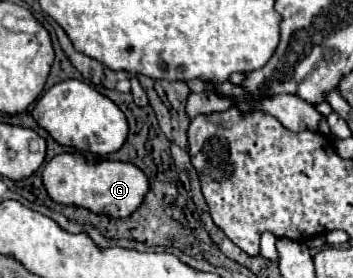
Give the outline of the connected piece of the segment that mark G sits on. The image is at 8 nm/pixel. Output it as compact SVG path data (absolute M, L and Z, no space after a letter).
M63 152L51 158L43 168L43 184L47 194L57 204L81 206L95 214L107 214L113 218L125 218L133 214L149 190L147 176L137 166L113 160L91 162L79 152Z

